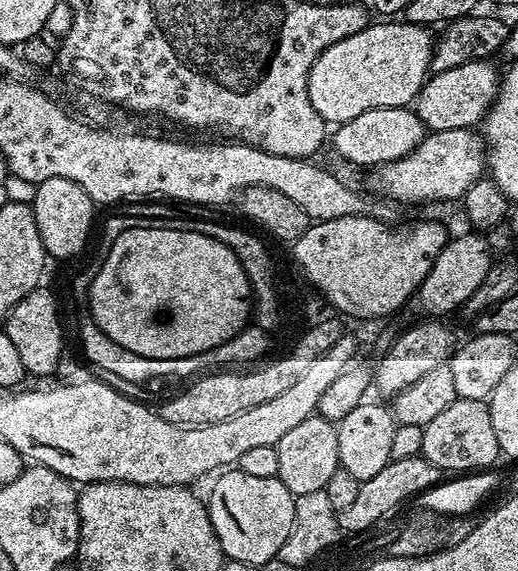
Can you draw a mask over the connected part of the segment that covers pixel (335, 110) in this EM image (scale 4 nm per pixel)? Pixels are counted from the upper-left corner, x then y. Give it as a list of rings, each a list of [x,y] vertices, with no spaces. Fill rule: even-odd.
[[[374,21],[360,33],[352,33],[352,37],[344,37],[344,41],[336,41],[336,45],[324,49],[324,53],[316,57],[308,77],[308,97],[316,113],[320,113],[327,124],[337,125],[352,121],[352,117],[360,117],[360,113],[368,113],[368,109],[410,107],[431,74],[430,62],[436,39],[430,34],[431,28],[421,27],[418,23]]]

